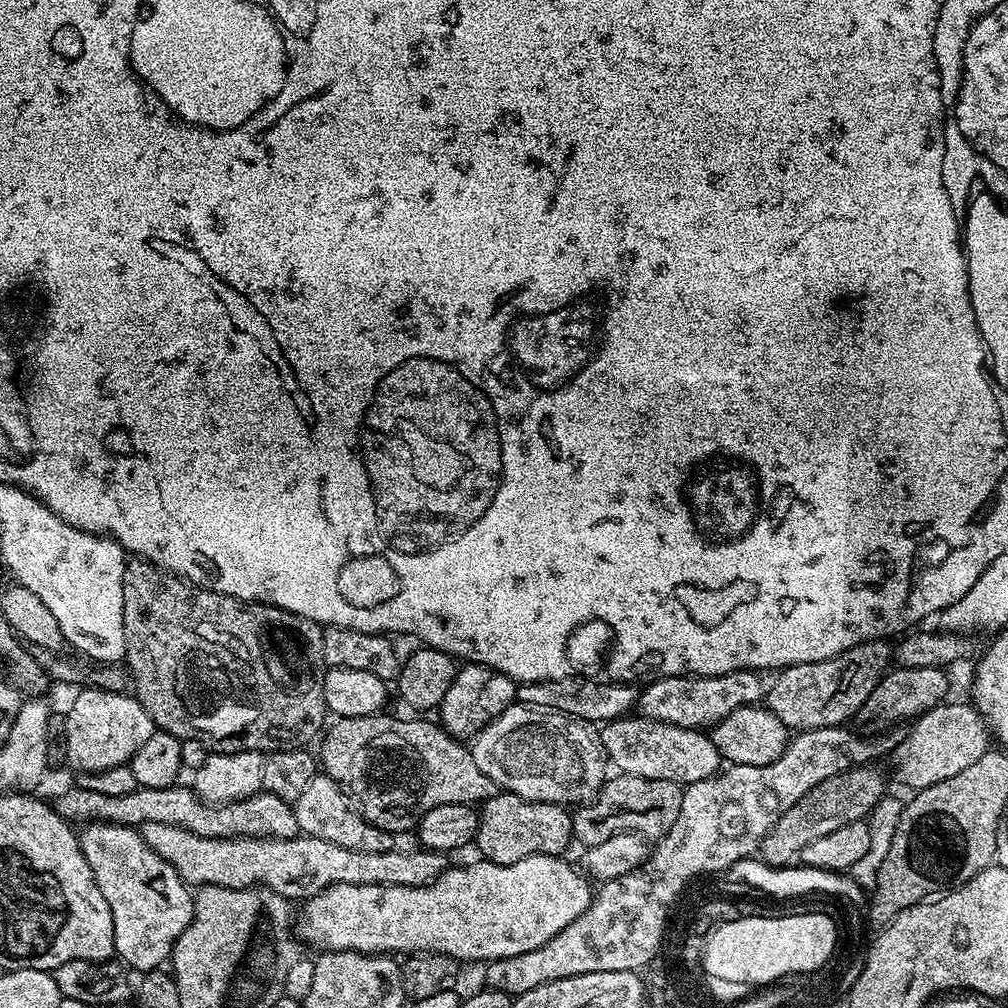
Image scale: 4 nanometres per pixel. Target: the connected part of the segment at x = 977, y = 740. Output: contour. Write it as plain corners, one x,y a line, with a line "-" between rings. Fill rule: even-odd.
941,702
929,712
923,712
911,725
910,731
905,735
904,741
894,749
896,756
896,776
911,790
919,790
926,786
934,786
934,782
942,782
946,778
952,778
954,774
960,774
966,770
966,766
978,762
982,754
989,751
990,728
983,716
976,711
971,703
948,704

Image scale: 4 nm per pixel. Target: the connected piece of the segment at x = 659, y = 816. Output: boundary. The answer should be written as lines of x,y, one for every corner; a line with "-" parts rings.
623,774
615,778
605,783
604,789
591,804
581,804
572,812
572,834
577,845
589,848
623,832
639,832
641,836
649,838
662,835
670,830
670,826
674,826
682,810
684,788
681,785

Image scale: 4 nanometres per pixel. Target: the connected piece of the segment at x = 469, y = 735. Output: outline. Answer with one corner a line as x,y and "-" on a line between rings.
465,663
453,678
450,690
446,690
446,698
442,698
438,709
438,723
457,740
471,741
491,720
498,718
498,714
517,703
517,687
517,681
498,670
487,668
484,664

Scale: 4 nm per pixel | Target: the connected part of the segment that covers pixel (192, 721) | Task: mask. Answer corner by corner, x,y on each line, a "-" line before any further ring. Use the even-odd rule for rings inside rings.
132,558
125,563
122,578
122,598
124,609
124,660
130,673
130,684
134,695
143,708
152,715
157,729
180,737
181,740
197,740
208,748
209,753
218,752
285,752
288,748
304,748
312,739
321,735
325,727
324,716
329,715
326,698
323,696
323,682
326,671
322,654
324,628
299,616
297,612
287,612
275,608
273,604
258,604
236,600
221,592
211,592
208,588
197,588
179,576
165,574
154,564
143,558

